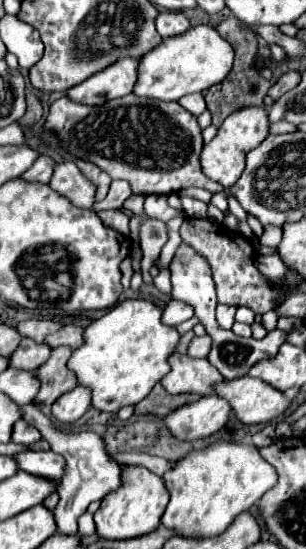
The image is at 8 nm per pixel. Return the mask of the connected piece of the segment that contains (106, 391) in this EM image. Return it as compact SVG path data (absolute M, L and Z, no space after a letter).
M127 299L109 309L103 317L93 321L83 333L83 345L75 349L67 361L67 367L75 373L81 387L91 389L91 407L101 413L117 413L125 405L137 405L151 389L169 373L167 357L175 351L179 333L175 327L161 323L161 307L147 299Z

